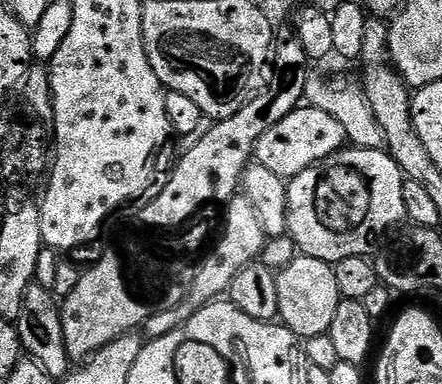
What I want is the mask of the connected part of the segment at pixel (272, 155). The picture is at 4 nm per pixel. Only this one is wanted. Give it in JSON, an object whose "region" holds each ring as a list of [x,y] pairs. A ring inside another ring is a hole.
{"region":[[[298,107],[261,135],[260,141],[256,143],[254,160],[261,167],[269,167],[269,171],[273,171],[277,176],[290,179],[310,165],[332,157],[347,144],[345,127],[341,127],[341,123],[333,119],[333,115],[320,109]]]}

